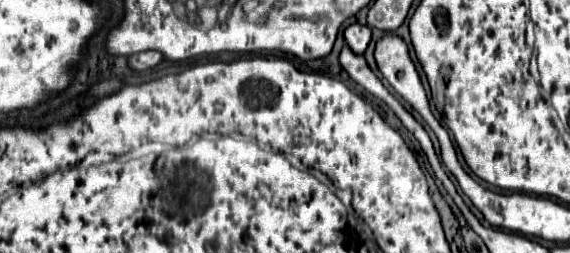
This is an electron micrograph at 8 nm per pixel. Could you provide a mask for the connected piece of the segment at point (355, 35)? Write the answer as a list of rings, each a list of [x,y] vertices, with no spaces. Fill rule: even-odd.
[[[354,23],[354,25],[346,27],[344,39],[346,39],[348,47],[350,47],[354,53],[362,55],[362,53],[366,51],[368,43],[370,43],[370,27],[360,25],[360,23]]]

